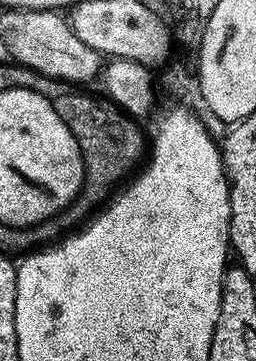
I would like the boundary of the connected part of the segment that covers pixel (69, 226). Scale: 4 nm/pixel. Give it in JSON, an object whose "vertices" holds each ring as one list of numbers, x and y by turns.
{"vertices":[[76,88,69,90,72,90,69,94,55,95,54,101,56,111,70,128,74,140,78,140,78,148,84,158,84,188,65,210,53,218,36,223,34,233,37,247,40,248,59,244,73,232,79,231,97,213,101,203,113,193,112,185,120,181,123,183,141,165,140,157,146,154,146,134,144,138,143,132,136,127,139,125,119,109,115,102,104,96,95,98,92,94,79,94]]}

